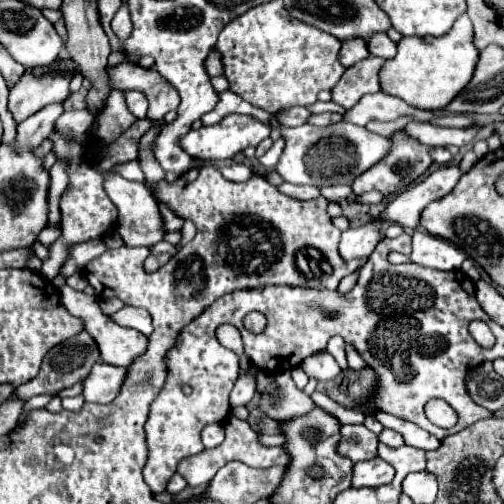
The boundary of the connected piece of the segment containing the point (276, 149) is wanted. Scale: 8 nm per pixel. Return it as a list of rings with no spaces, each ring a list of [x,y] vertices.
[[[279,139],[279,141],[275,141],[275,143],[273,143],[273,147],[271,147],[263,157],[259,157],[259,163],[267,169],[267,173],[275,171],[277,161],[279,161],[279,157],[281,157],[281,153],[283,153],[283,147],[285,147],[285,141],[283,141],[283,139]]]

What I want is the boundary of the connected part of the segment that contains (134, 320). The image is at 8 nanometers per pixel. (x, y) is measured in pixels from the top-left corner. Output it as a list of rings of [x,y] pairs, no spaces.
[[[125,305],[121,311],[117,311],[113,315],[113,321],[117,321],[123,327],[133,327],[137,331],[141,331],[143,335],[151,335],[153,331],[153,323],[151,323],[151,315],[149,311],[145,311],[143,307],[131,307]]]

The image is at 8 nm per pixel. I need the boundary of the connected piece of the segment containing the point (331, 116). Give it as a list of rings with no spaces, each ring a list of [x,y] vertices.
[[[321,113],[321,115],[311,115],[309,117],[309,123],[311,125],[319,125],[319,127],[327,127],[327,125],[333,125],[333,123],[339,123],[343,117],[337,115],[337,113]]]

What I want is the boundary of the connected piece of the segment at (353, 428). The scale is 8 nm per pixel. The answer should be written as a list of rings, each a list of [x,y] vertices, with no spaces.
[[[343,425],[339,453],[349,457],[353,463],[377,457],[377,435],[365,425]]]

